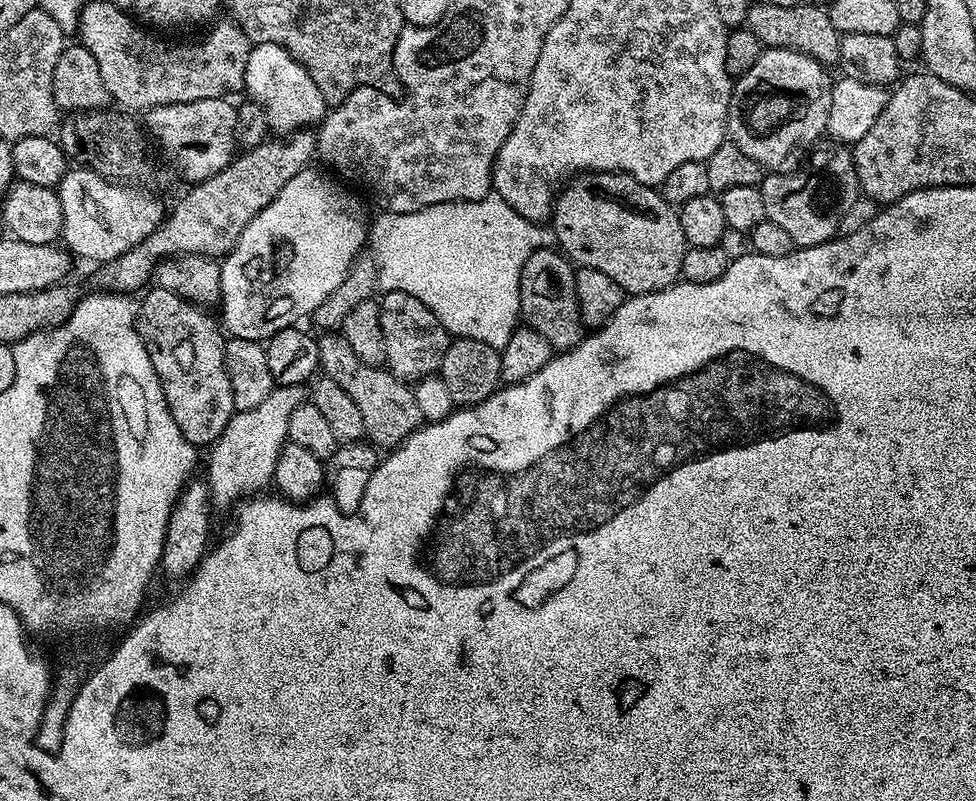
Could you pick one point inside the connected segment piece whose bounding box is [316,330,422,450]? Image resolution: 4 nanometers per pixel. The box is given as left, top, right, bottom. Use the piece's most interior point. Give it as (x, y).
(389, 414)

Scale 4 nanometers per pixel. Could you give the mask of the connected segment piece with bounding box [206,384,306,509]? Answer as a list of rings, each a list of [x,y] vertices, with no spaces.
[[[299,384],[276,386],[266,398],[266,402],[254,406],[254,410],[236,412],[230,418],[226,430],[222,430],[216,443],[211,445],[209,452],[212,453],[208,456],[206,483],[208,494],[217,509],[231,509],[237,502],[267,489],[264,487],[272,484],[278,454],[288,439],[286,422],[290,420],[294,406],[305,403],[305,400],[305,389]]]

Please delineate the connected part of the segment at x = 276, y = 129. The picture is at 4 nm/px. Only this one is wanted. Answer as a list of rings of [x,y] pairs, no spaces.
[[[266,42],[265,44],[252,44],[248,50],[246,74],[244,75],[244,88],[251,99],[257,100],[265,111],[266,122],[269,129],[276,134],[291,134],[297,130],[308,130],[319,125],[326,115],[326,105],[322,98],[322,90],[314,83],[314,78],[302,67],[294,57],[280,44]]]

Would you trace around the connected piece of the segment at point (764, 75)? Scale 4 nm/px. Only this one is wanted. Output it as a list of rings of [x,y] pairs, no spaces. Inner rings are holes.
[[[764,48],[761,51],[758,62],[754,62],[754,66],[750,66],[750,70],[746,70],[746,74],[742,74],[732,86],[732,97],[730,98],[730,106],[728,107],[728,136],[731,143],[738,146],[738,150],[742,150],[742,154],[754,158],[754,162],[758,162],[761,168],[769,173],[774,172],[791,172],[800,167],[805,159],[806,153],[817,143],[816,140],[821,135],[825,135],[828,126],[828,115],[830,114],[830,94],[834,83],[833,77],[828,77],[829,69],[825,65],[820,64],[812,56],[807,56],[804,52],[795,52],[792,48]]]

